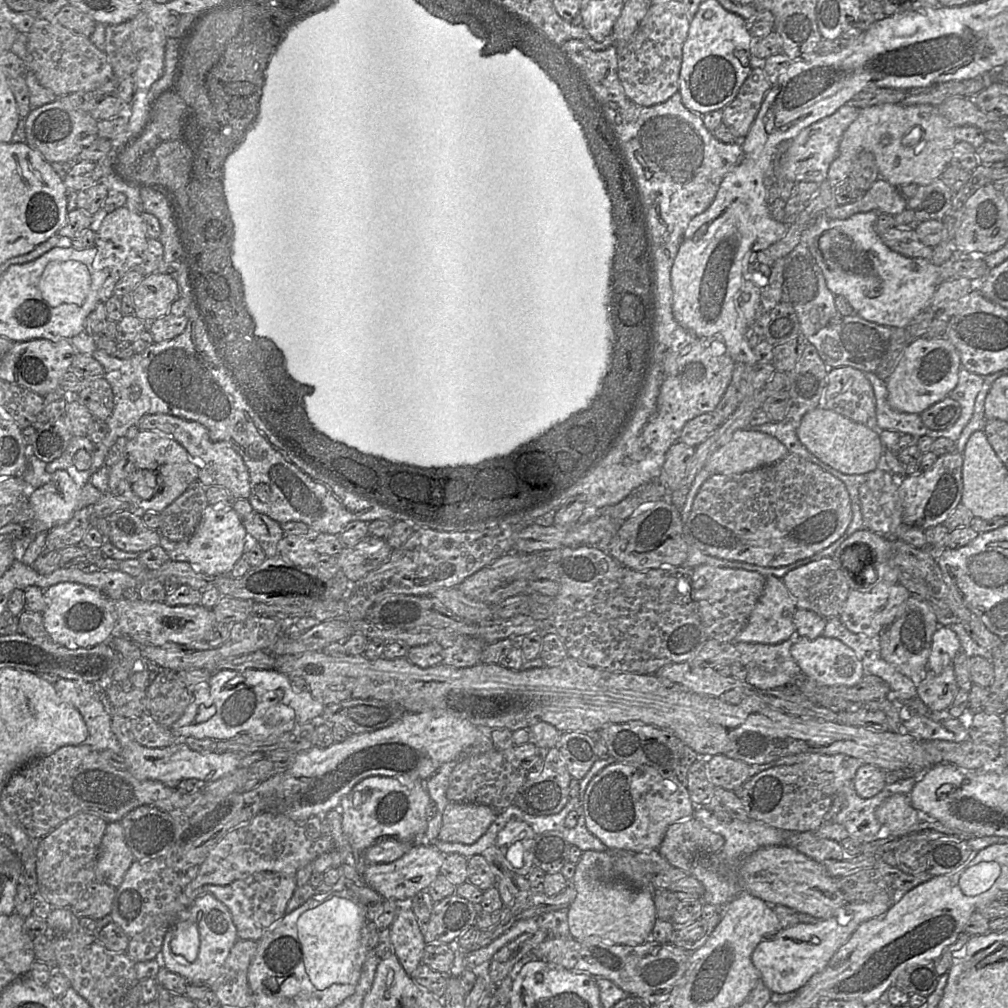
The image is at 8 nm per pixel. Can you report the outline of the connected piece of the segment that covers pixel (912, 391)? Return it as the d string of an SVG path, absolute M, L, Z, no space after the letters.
M917 338L904 349L894 371L886 380L888 401L897 411L921 414L948 397L957 385L961 367L959 354L947 338Z

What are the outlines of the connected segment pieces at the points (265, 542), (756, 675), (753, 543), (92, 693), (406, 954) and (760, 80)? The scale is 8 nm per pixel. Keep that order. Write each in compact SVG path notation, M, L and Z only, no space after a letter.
M253 511L242 520L242 523L250 539L258 542L266 557L278 554L278 543L284 536L282 527L278 522Z
M792 637L779 644L735 643L740 663L748 670L747 683L757 690L785 688L802 672L791 654Z
M793 454L772 465L740 474L714 474L695 497L685 522L689 545L726 560L761 567L784 567L814 556L840 539L852 520L849 492L845 484L819 466Z
M59 678L54 687L60 698L73 705L83 717L88 729L85 743L99 752L111 750L121 754L121 745L111 728L111 716L100 699L100 686L94 682Z
M409 904L400 905L389 929L393 954L397 957L405 972L411 976L422 963L426 944L420 925Z
M754 68L741 86L736 98L722 109L723 124L739 141L749 133L771 87L763 68Z

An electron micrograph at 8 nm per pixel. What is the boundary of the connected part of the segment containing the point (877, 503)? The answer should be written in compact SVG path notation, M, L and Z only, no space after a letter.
M878 468L868 473L867 480L859 488L861 513L864 520L863 528L887 537L903 540L916 548L923 548L926 539L925 530L903 522L903 506L899 496L901 480L896 479L892 473Z

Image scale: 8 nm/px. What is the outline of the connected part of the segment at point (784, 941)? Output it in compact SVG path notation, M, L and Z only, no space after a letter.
M881 891L870 902L850 902L839 908L836 913L816 924L798 923L782 929L775 937L761 941L751 955L751 961L760 973L760 979L772 993L784 994L798 991L818 972L823 970L837 950L845 944L861 923L886 913L896 900L896 892Z

